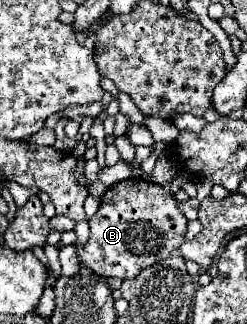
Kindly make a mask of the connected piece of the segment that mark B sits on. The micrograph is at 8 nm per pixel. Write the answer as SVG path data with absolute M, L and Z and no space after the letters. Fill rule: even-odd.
M129 178L115 184L101 196L99 210L87 220L91 236L85 248L77 246L79 260L105 278L133 278L153 262L175 254L185 242L187 218L163 186L143 178Z

